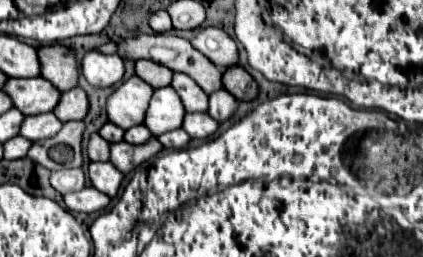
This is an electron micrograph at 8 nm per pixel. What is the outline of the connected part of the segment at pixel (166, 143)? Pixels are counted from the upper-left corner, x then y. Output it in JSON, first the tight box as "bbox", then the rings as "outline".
{"bbox":[158,128,190,148],"outline":[[[176,128],[176,130],[172,130],[172,132],[160,134],[158,140],[160,140],[160,144],[162,144],[164,148],[182,148],[182,146],[188,144],[190,136],[188,136],[182,128]]]}

